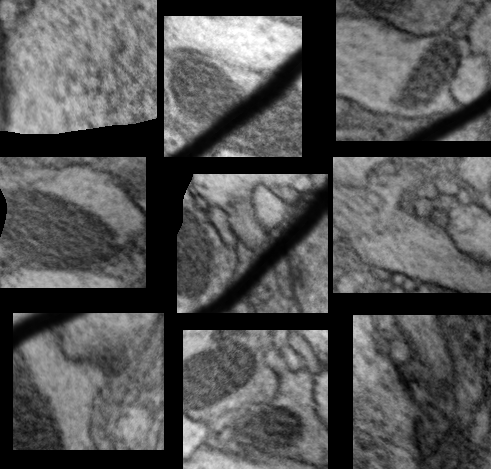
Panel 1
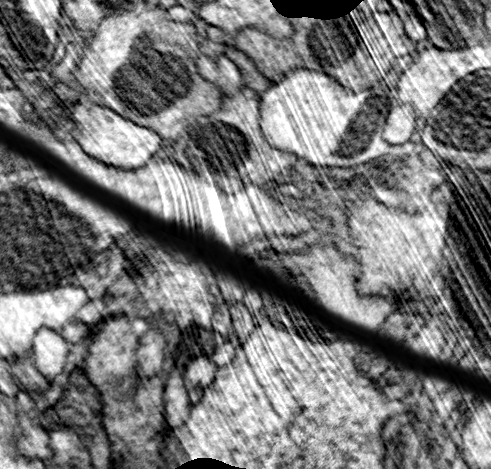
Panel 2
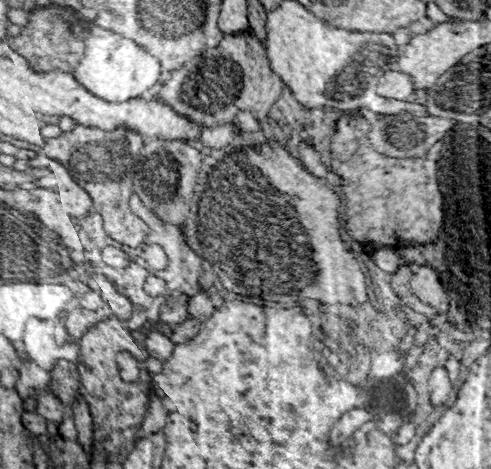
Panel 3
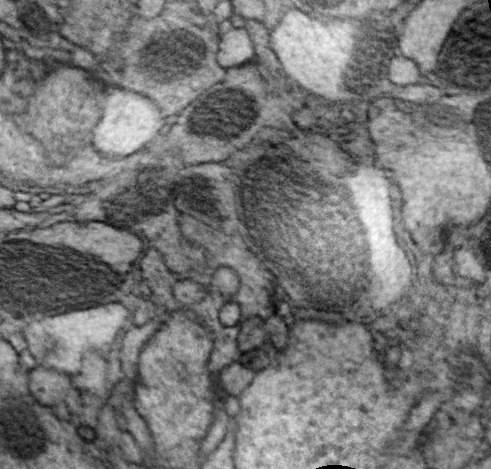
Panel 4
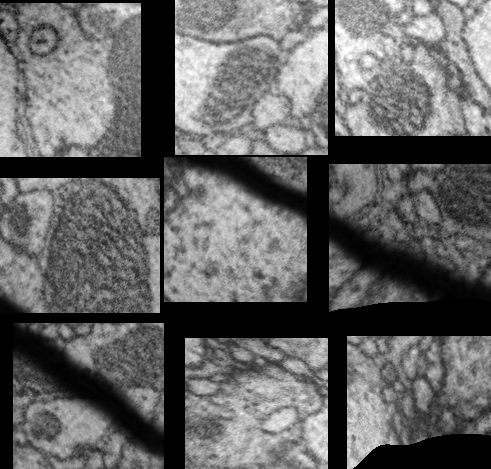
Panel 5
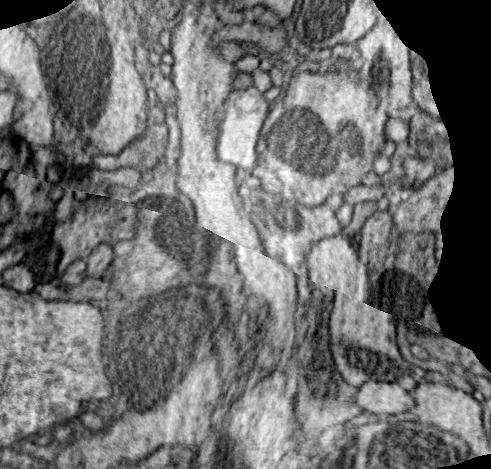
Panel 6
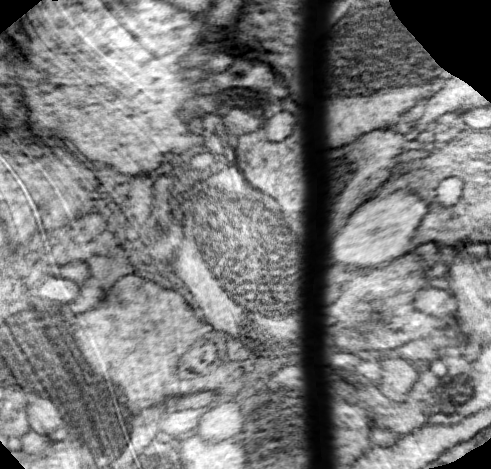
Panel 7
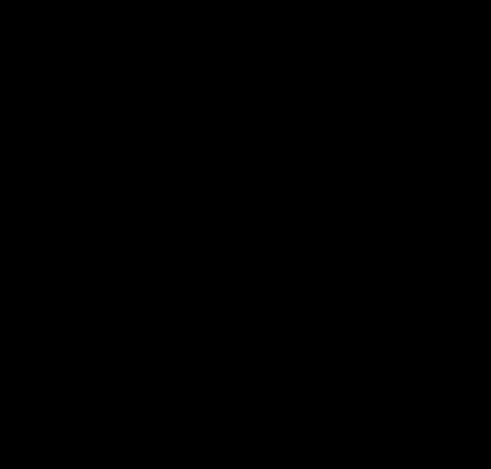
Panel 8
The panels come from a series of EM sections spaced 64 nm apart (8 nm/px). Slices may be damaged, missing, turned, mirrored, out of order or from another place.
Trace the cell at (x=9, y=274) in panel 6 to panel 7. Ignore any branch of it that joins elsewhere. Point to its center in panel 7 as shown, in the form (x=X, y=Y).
(x=247, y=74)

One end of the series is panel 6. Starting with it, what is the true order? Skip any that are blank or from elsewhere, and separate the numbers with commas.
6, 1, 2, 3, 4, 5, 7

